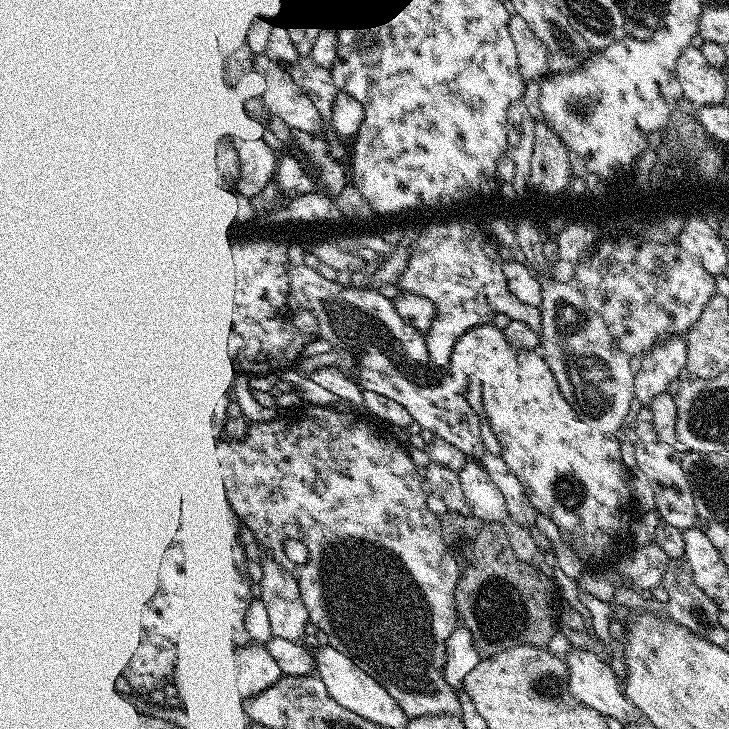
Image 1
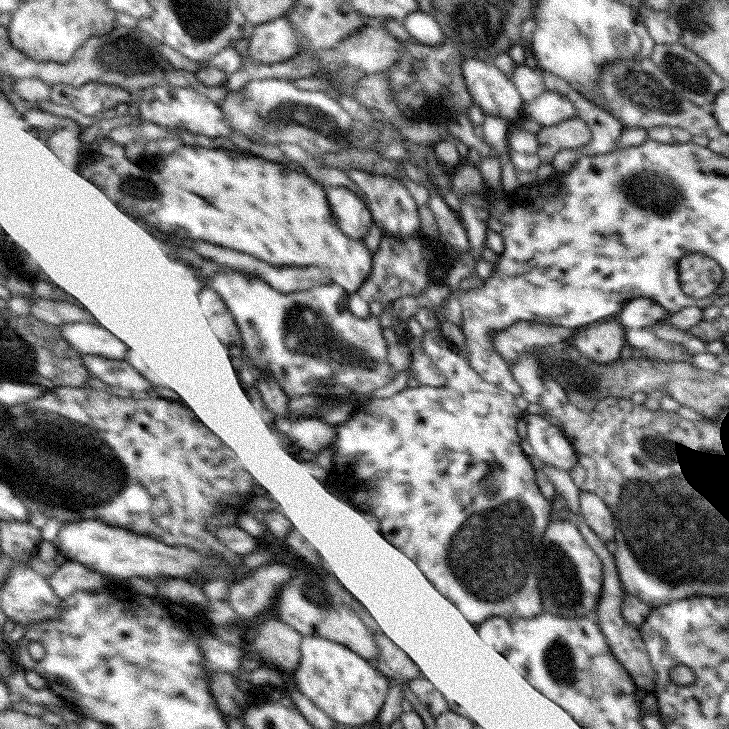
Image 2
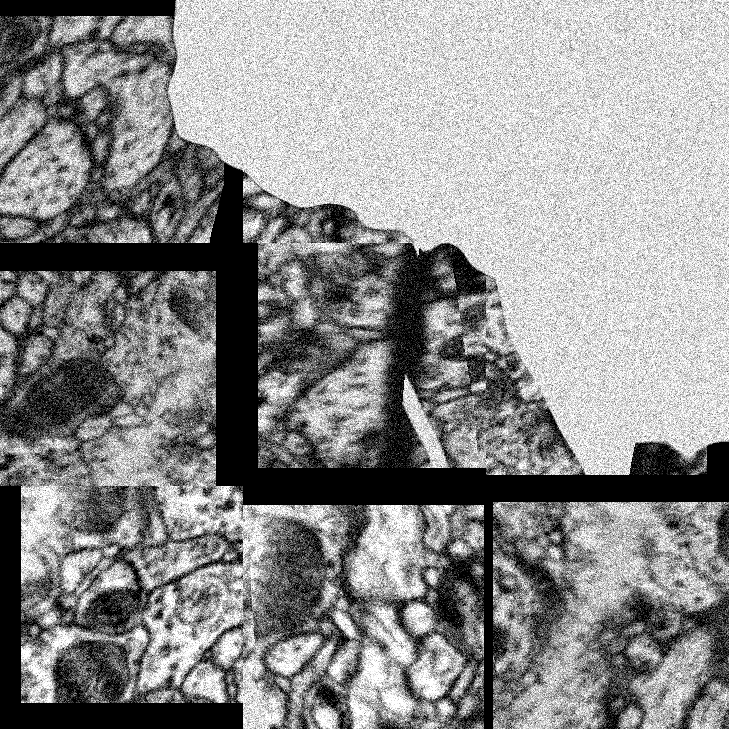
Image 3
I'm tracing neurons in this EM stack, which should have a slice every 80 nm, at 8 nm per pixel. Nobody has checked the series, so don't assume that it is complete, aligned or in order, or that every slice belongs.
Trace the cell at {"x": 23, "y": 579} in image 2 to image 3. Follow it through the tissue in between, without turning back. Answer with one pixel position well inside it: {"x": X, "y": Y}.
{"x": 439, "y": 660}

